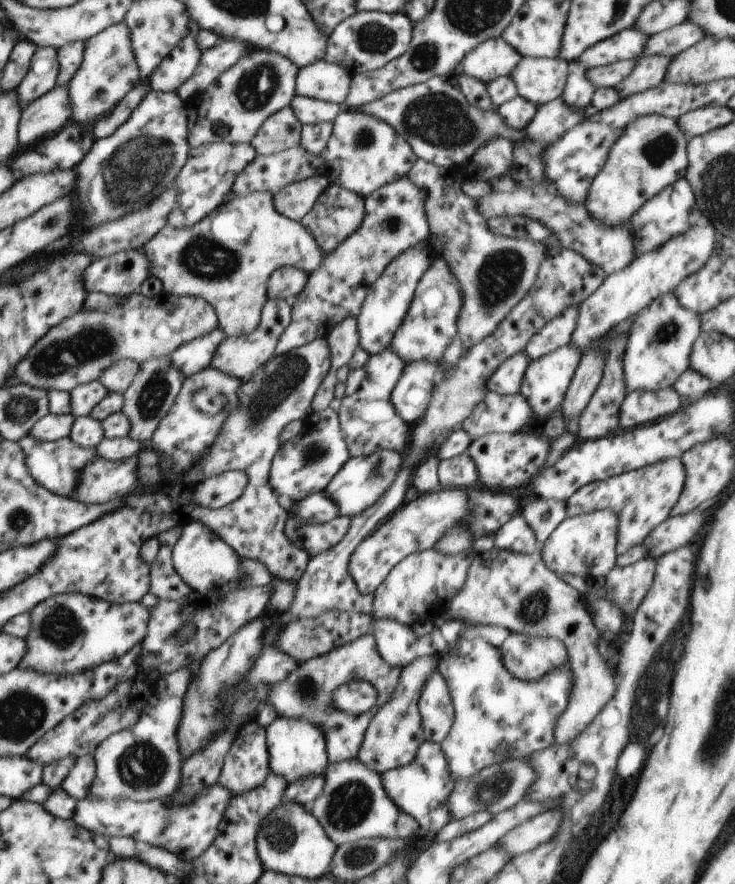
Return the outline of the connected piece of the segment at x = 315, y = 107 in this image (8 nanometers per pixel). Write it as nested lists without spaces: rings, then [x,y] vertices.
[[[296,94],[291,100],[290,108],[303,125],[319,122],[333,123],[335,118],[344,110],[344,106],[339,104]]]

